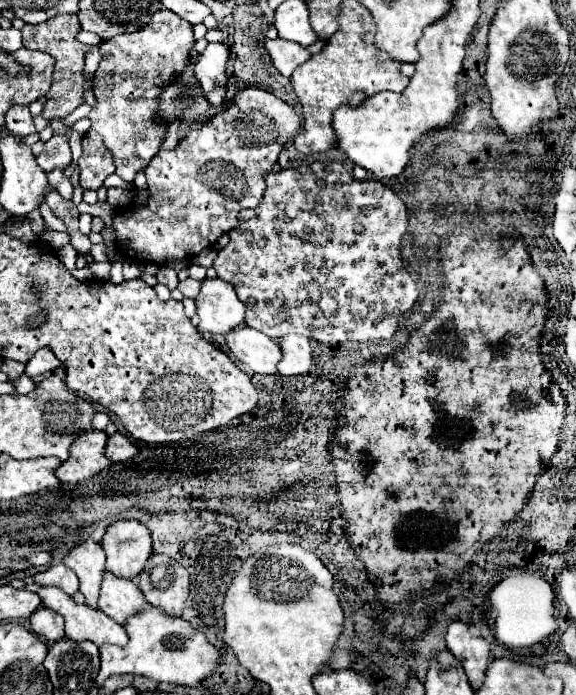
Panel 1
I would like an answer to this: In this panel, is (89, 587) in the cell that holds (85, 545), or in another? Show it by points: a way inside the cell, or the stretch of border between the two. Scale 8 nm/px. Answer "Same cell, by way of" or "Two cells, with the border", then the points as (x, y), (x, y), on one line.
Same cell, by way of (81, 566)

